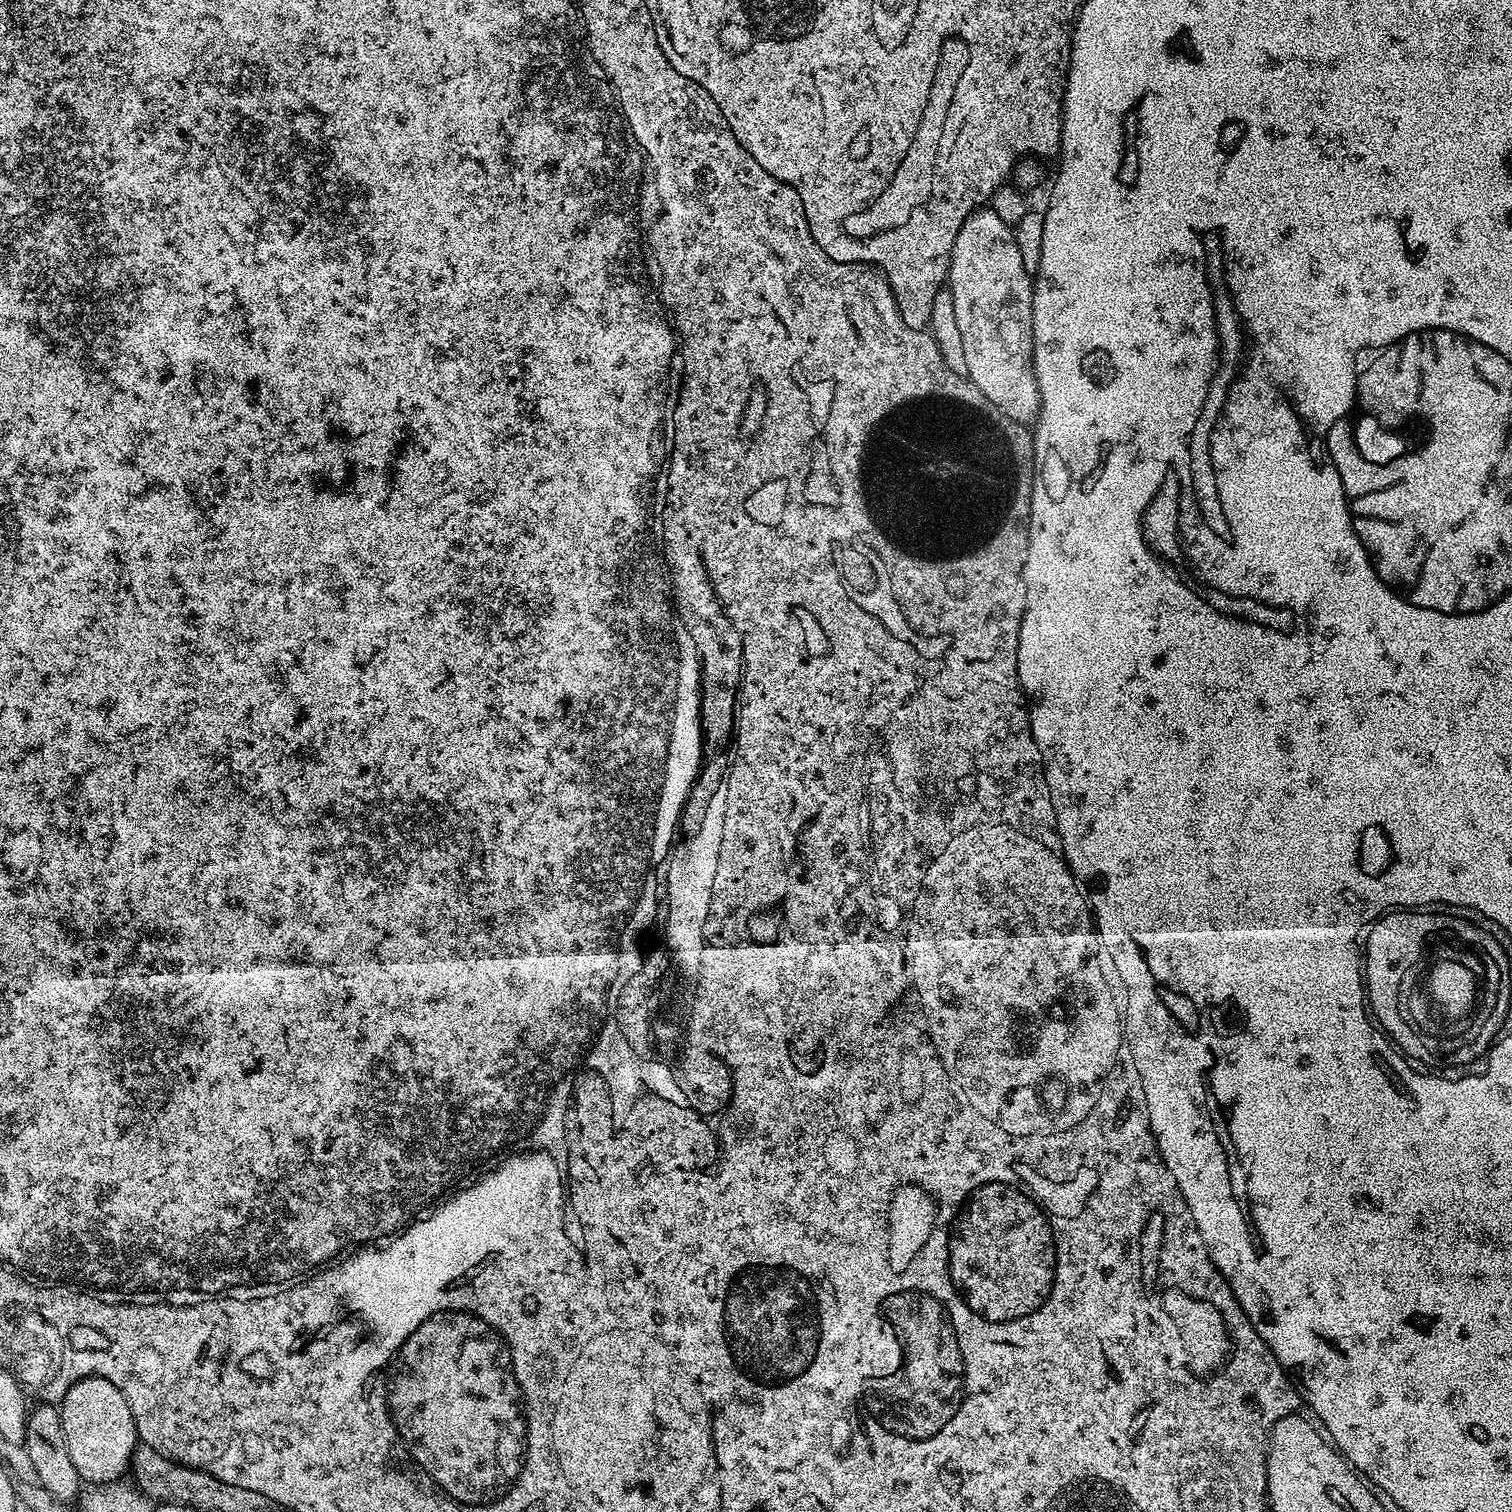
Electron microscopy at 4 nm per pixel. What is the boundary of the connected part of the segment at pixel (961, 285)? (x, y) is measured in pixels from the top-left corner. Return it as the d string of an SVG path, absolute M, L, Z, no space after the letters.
M991 207L971 212L954 238L946 287L953 295L955 321L962 334L965 373L1002 414L1028 426L1040 414L1040 391L1032 368L1033 273L1026 270L1013 225L1002 222Z

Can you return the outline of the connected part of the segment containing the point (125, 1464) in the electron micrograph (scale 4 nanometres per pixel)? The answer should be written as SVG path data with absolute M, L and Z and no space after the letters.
M87 1376L66 1390L58 1407L62 1430L66 1430L66 1447L81 1481L88 1486L115 1485L119 1476L129 1471L138 1447L134 1414L122 1390L106 1378Z

